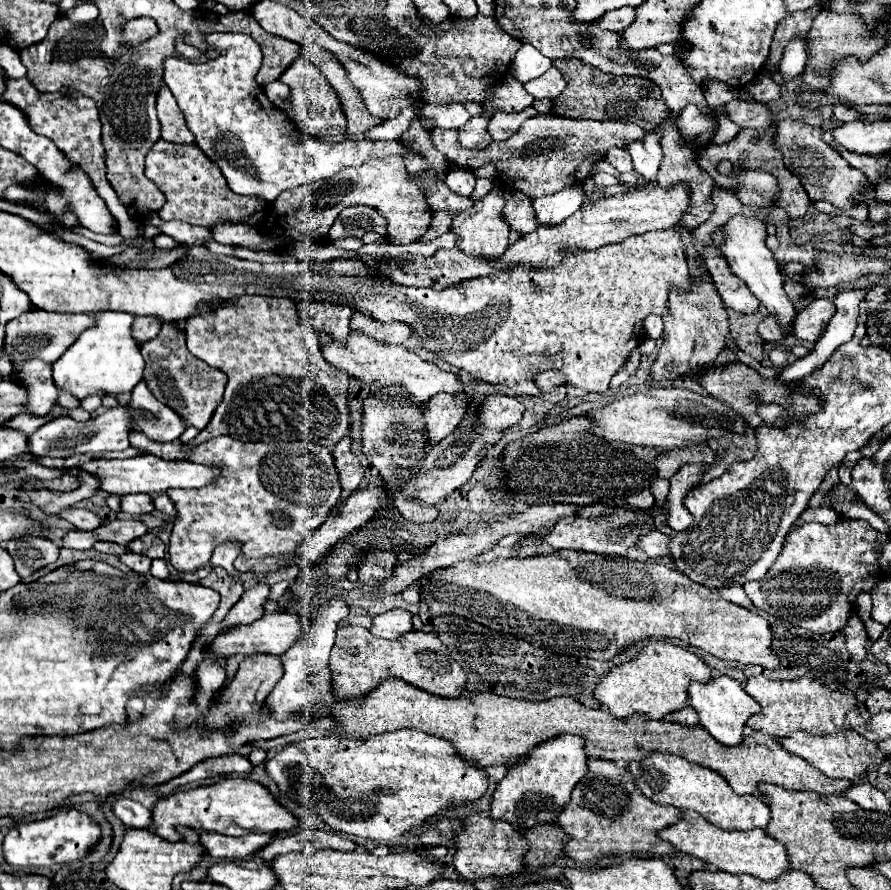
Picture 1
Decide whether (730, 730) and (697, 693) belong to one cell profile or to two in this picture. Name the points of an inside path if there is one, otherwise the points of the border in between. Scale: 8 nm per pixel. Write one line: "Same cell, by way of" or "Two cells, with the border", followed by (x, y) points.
Same cell, by way of (716, 729)

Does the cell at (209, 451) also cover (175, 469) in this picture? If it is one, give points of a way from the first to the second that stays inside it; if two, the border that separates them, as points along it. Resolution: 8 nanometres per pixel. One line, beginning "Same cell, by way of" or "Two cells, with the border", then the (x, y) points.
Two cells, with the border (144, 454), (159, 456), (166, 460), (186, 459), (198, 464), (221, 466), (220, 477), (217, 477), (211, 484), (196, 489), (172, 488), (167, 493)

